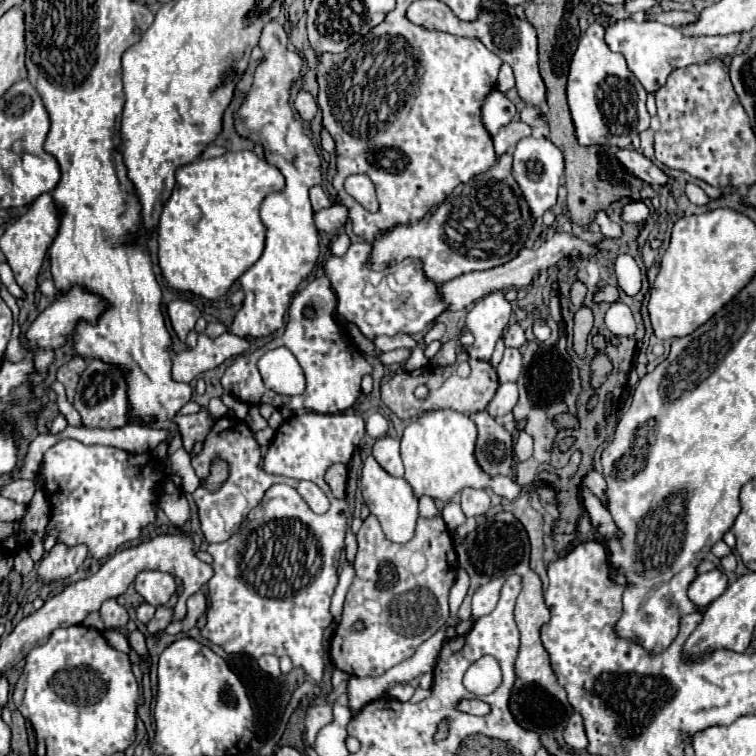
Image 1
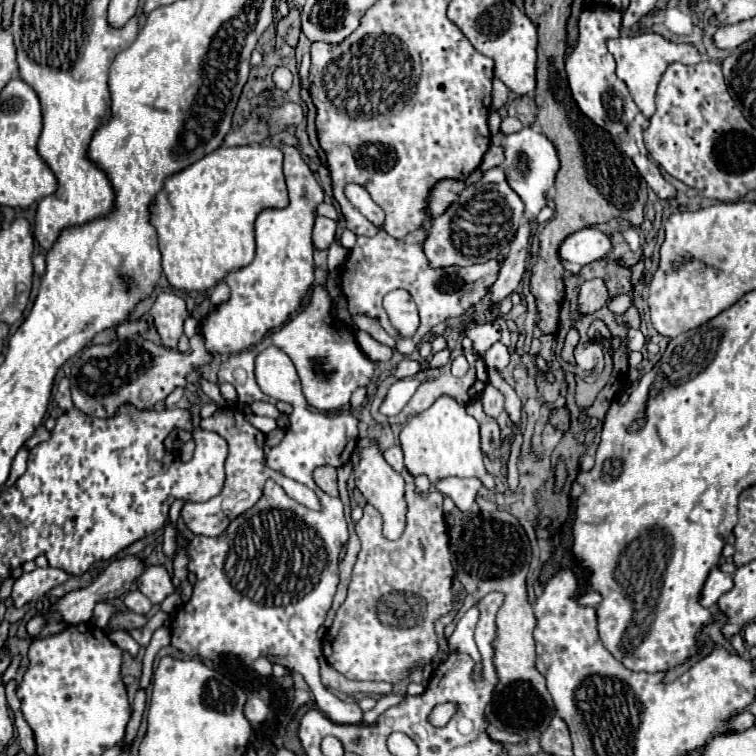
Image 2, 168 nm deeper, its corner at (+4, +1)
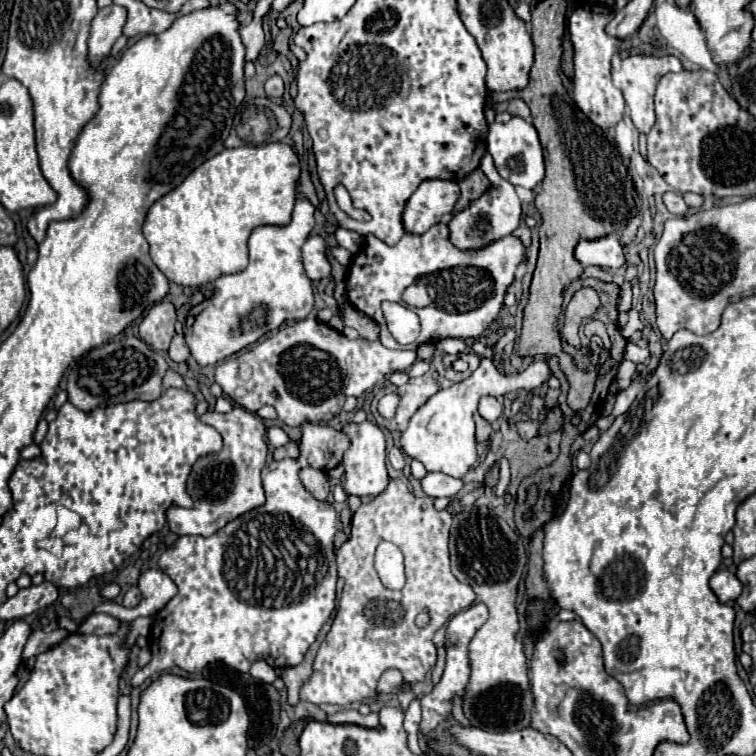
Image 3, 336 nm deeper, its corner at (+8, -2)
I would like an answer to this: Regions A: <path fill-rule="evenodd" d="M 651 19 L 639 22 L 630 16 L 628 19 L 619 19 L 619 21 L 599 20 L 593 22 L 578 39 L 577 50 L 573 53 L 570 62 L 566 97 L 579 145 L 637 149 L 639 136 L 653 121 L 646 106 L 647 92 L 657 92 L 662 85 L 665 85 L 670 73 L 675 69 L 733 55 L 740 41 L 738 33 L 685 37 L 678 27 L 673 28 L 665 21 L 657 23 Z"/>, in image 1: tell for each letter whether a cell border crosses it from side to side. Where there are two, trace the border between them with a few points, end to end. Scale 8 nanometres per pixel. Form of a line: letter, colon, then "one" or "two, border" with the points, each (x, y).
A: two, border (603, 21), (604, 42), (624, 58), (628, 69), (648, 91)

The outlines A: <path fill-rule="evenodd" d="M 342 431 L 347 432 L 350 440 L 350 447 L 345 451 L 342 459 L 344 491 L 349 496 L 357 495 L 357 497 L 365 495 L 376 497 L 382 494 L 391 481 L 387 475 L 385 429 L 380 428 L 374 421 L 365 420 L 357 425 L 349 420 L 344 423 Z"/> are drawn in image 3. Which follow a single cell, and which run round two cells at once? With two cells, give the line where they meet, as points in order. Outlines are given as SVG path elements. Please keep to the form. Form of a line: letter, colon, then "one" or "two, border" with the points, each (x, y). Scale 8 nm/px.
A: one

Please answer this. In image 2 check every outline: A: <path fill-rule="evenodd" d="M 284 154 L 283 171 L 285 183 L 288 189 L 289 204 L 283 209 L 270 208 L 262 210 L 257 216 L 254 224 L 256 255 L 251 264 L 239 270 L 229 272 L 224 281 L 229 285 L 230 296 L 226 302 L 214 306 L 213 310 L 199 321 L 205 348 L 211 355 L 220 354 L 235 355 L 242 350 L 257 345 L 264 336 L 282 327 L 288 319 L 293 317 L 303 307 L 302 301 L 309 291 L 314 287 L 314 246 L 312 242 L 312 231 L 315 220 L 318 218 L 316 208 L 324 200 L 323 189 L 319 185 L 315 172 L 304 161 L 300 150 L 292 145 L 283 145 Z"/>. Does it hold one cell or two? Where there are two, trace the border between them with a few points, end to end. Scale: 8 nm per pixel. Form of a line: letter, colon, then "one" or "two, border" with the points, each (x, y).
A: one

